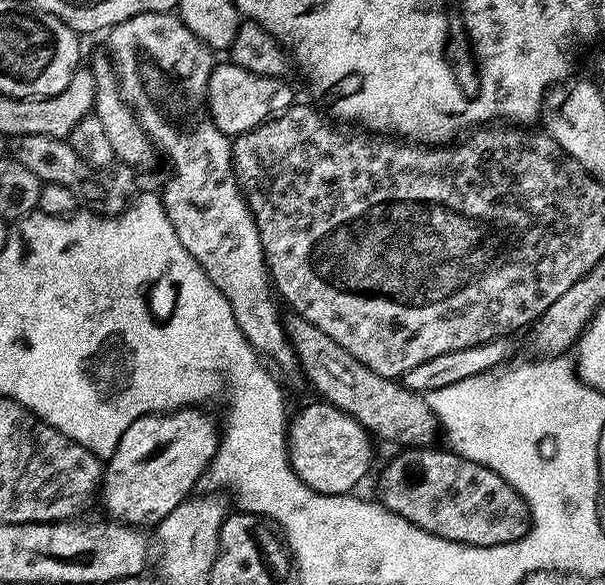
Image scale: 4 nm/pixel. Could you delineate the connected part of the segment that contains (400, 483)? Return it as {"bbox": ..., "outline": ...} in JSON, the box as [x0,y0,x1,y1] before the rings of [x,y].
{"bbox":[375,447,530,546],"outline":[[[405,447],[403,450],[397,451],[400,453],[381,470],[380,481],[376,484],[377,494],[375,493],[375,495],[378,497],[380,505],[386,510],[406,518],[406,522],[410,522],[430,534],[453,540],[459,544],[498,546],[506,542],[521,540],[528,532],[530,523],[528,503],[522,497],[513,495],[511,497],[512,512],[508,512],[507,502],[500,500],[502,481],[498,474],[494,474],[494,470],[490,470],[478,462],[470,462],[470,458],[462,458],[447,447],[436,447]]]}

